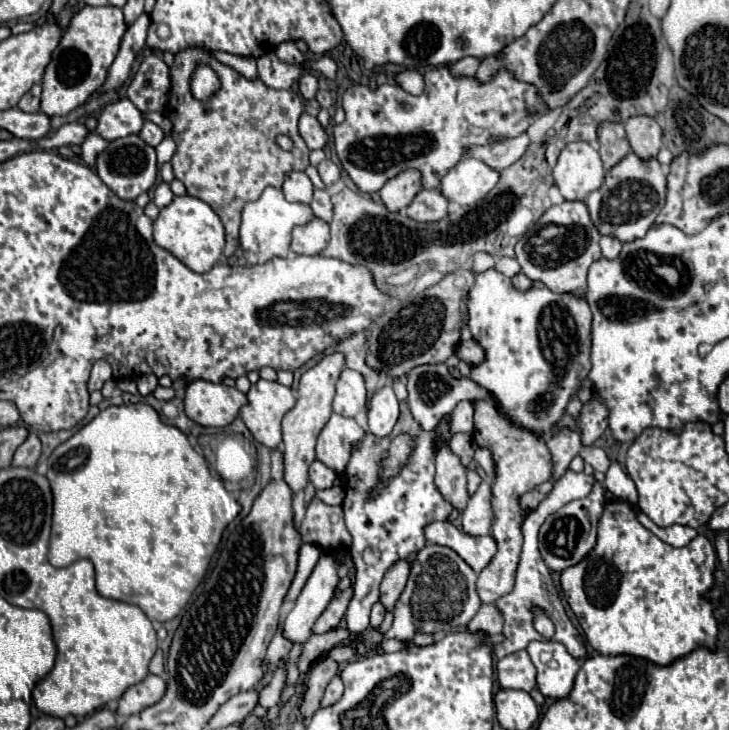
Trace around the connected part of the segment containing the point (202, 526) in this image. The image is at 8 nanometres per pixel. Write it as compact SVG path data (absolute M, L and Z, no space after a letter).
M137 403L137 405L121 405L121 407L107 407L101 411L91 423L81 427L71 439L61 443L59 447L53 449L49 455L49 471L47 479L51 483L53 491L53 529L51 529L51 545L49 545L49 563L53 567L67 567L77 559L89 559L95 567L95 585L101 597L123 601L137 605L151 621L171 621L189 601L197 585L203 581L203 575L207 571L207 565L211 561L211 555L215 553L223 529L237 517L241 511L241 505L227 493L223 487L223 481L219 477L213 477L209 473L207 461L203 455L199 455L187 441L185 433L181 433L177 427L165 425L157 411L147 405L147 403Z

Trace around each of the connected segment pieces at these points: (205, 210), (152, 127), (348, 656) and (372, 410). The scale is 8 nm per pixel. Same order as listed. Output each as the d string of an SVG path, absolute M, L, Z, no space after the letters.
M191 195L173 197L173 201L159 211L153 223L153 239L159 247L173 253L181 263L185 263L195 273L209 271L221 257L225 245L223 223L217 213L201 199Z
M145 121L143 129L139 131L139 137L141 137L141 139L147 143L147 145L157 147L165 135L163 135L161 127L157 127L157 125L155 125L155 123L151 123L151 121Z
M339 645L339 647L333 647L329 651L329 655L337 661L337 663L347 663L347 661L353 661L355 659L355 645Z
M381 387L373 393L367 407L367 425L369 431L377 437L391 433L395 419L399 417L399 401L391 387Z

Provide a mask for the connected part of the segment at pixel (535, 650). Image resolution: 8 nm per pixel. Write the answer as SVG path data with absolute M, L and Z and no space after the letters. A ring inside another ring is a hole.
M531 641L527 653L537 667L537 689L551 699L561 699L563 695L569 695L575 675L579 671L579 661L571 657L569 651L557 641ZM543 651L553 653L553 659L559 663L555 669L539 661L539 655Z

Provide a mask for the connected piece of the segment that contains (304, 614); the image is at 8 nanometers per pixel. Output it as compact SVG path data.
M323 553L309 575L301 595L295 601L295 607L283 623L283 637L291 643L305 643L313 633L317 617L325 611L327 603L333 599L337 577L337 561L333 555Z

